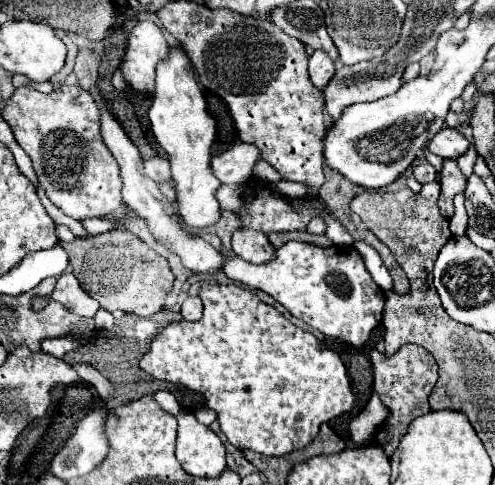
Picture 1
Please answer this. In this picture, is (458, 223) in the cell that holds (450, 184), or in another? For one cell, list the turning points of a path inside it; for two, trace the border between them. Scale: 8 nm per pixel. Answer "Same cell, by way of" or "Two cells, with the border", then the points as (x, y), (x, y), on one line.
Two cells, with the border (449, 219), (451, 219), (451, 216), (453, 216), (454, 214), (453, 198), (457, 194), (464, 193)

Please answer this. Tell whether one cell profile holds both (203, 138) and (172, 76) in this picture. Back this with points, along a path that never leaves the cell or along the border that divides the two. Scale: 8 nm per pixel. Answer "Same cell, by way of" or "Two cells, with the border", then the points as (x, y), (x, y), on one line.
Same cell, by way of (204, 130)

